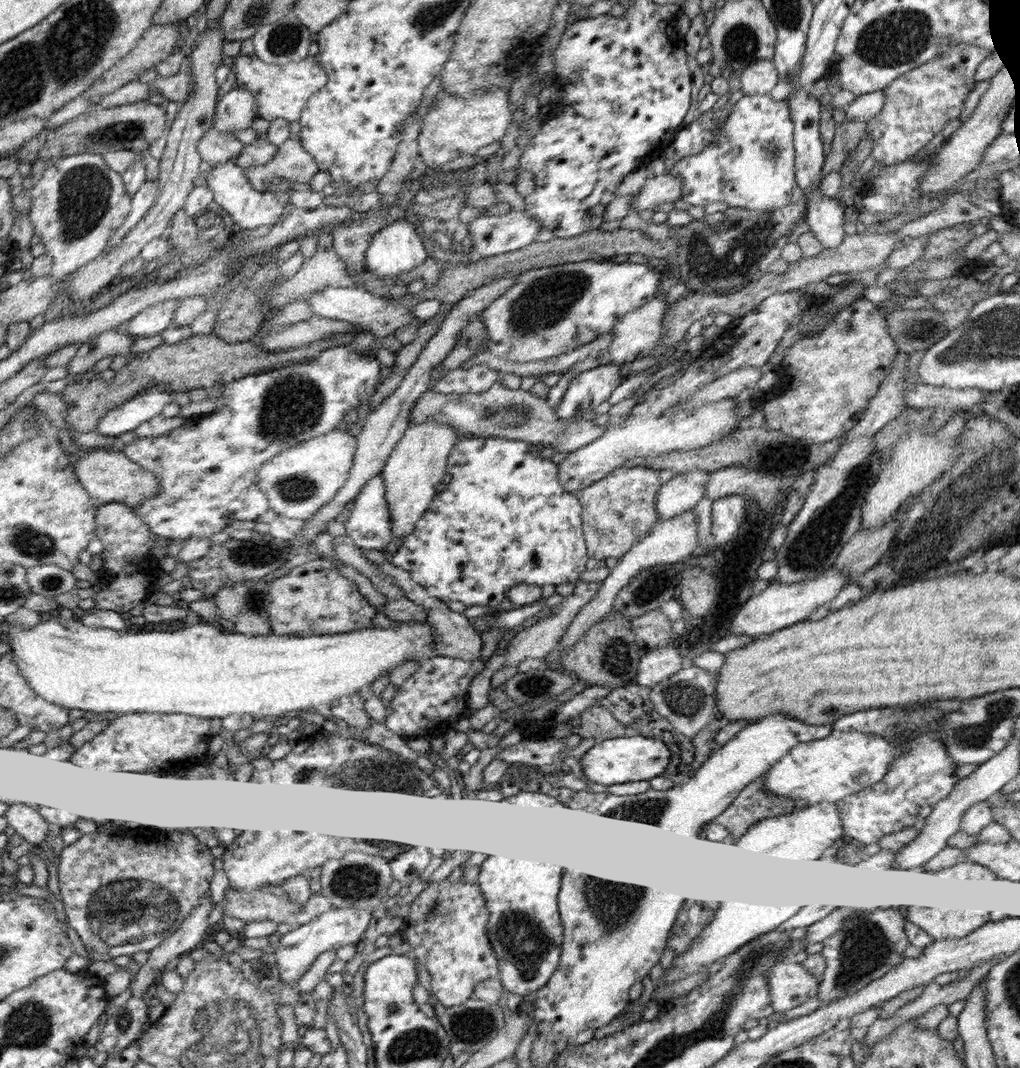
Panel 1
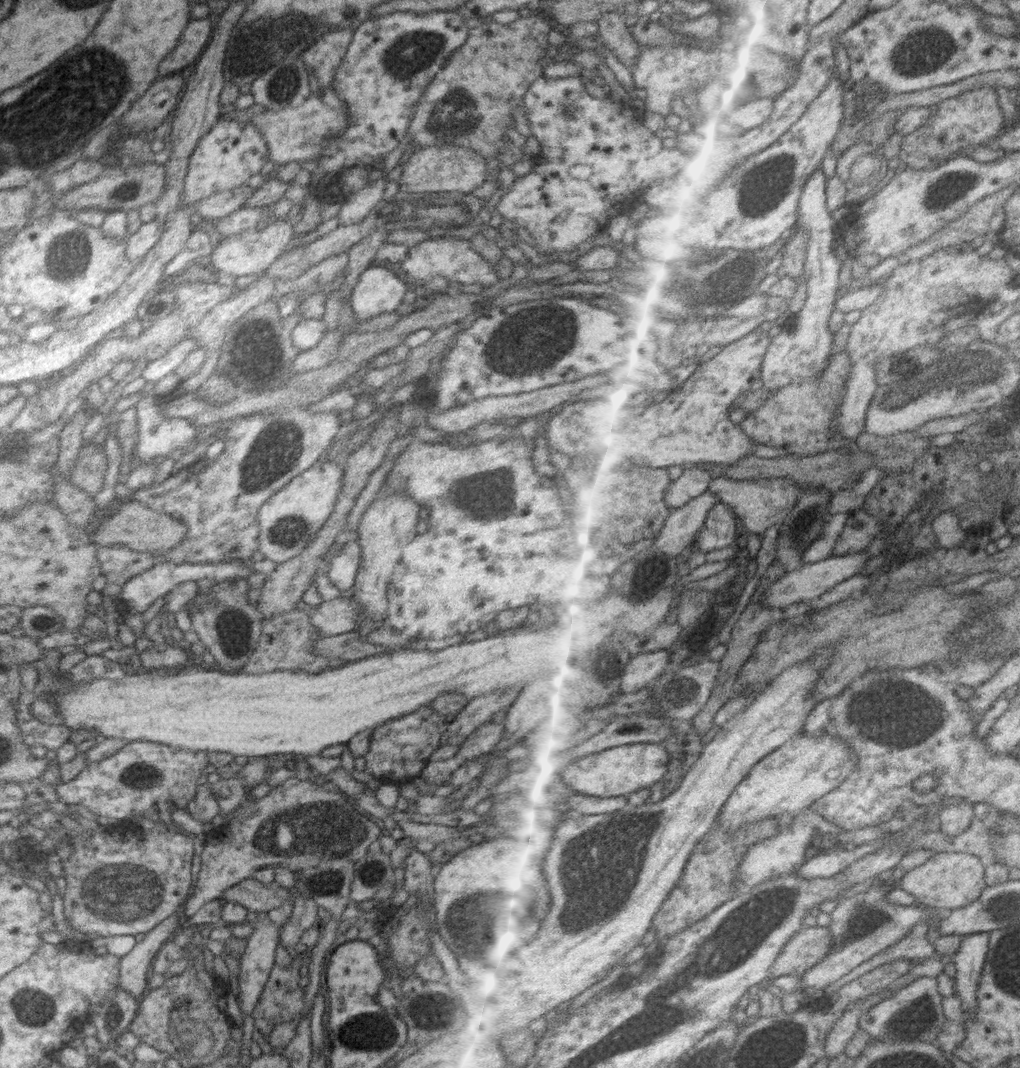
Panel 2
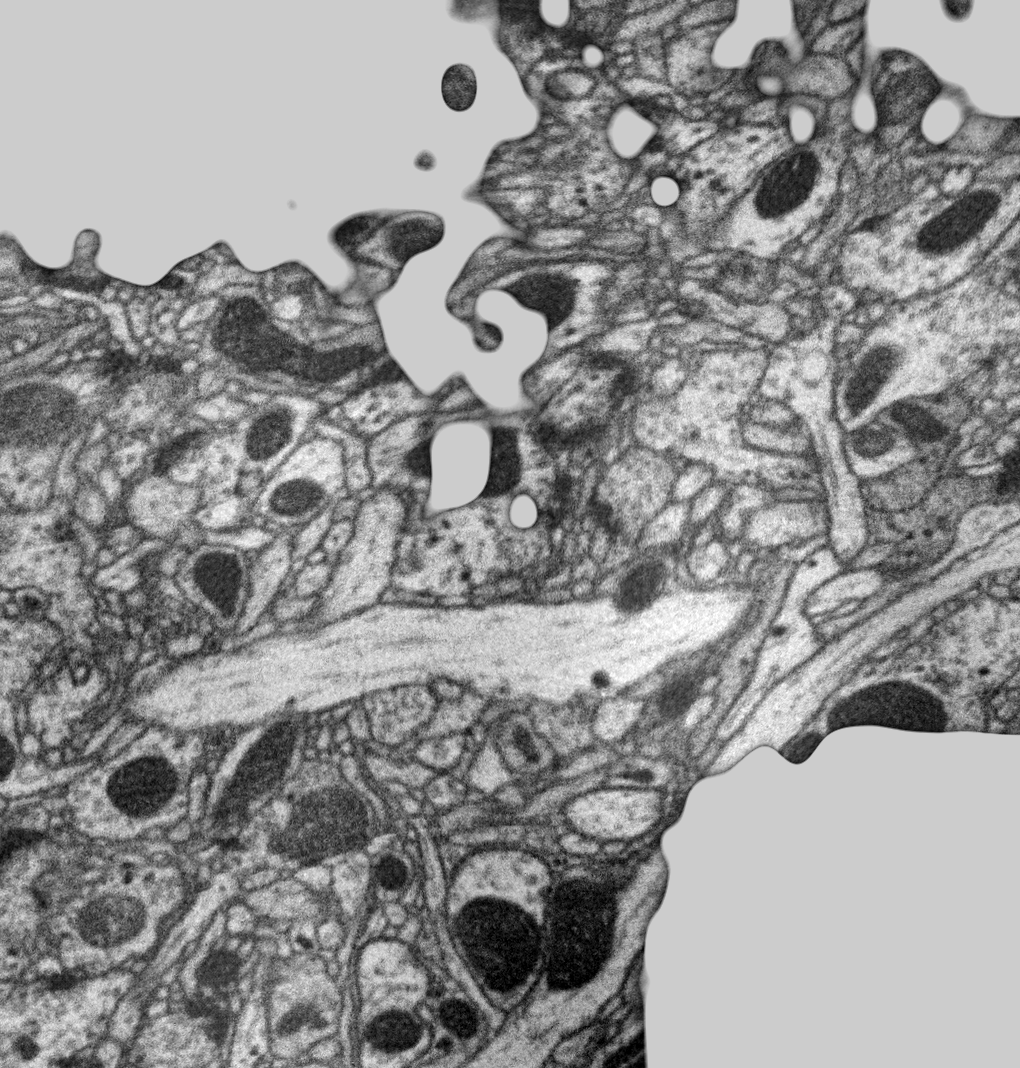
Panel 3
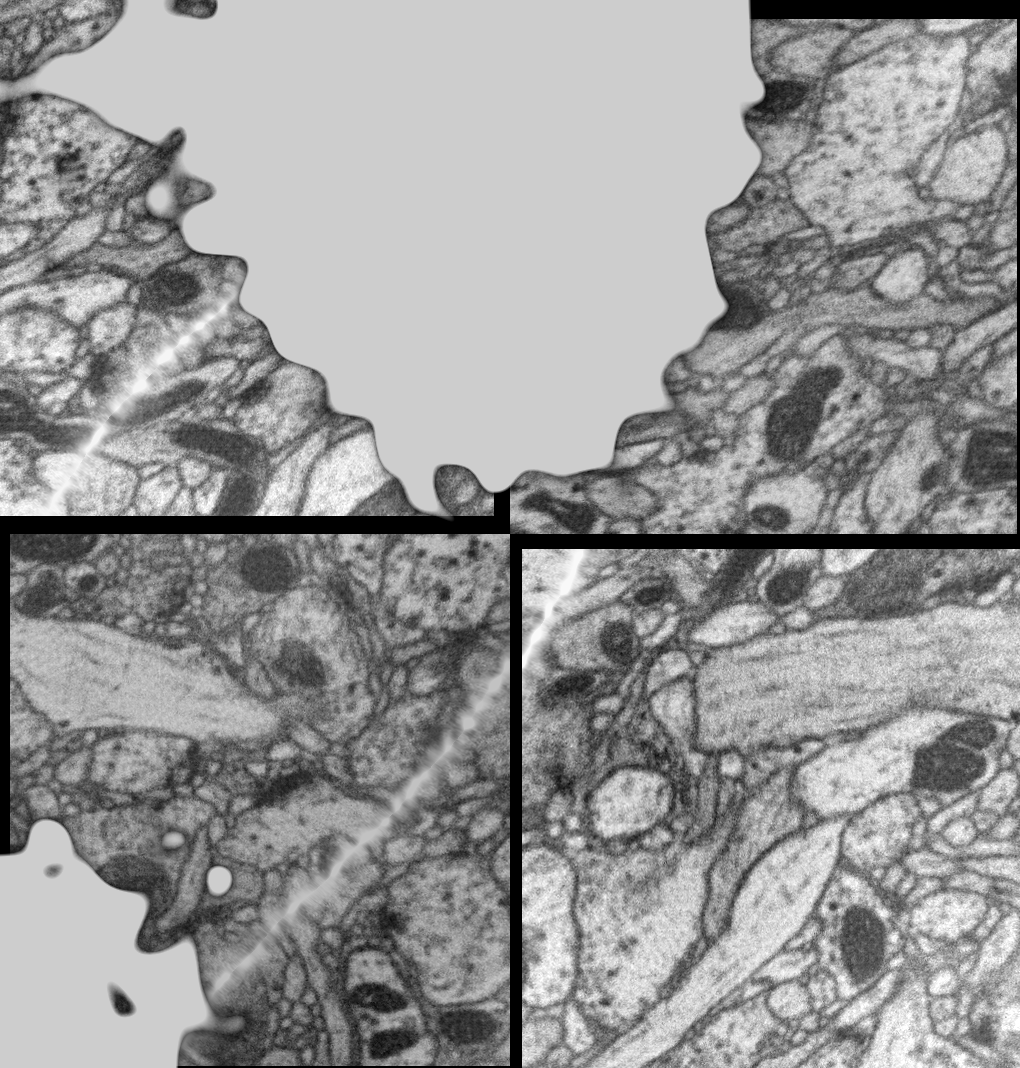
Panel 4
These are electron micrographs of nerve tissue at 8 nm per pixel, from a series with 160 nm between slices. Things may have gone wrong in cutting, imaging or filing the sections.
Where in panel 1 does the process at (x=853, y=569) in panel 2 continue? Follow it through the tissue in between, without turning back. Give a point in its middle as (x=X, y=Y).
(x=779, y=606)

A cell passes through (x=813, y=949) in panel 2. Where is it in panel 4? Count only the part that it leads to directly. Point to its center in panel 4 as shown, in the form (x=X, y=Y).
(x=789, y=1002)

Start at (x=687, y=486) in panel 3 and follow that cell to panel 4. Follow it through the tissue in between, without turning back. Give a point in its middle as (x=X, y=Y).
(x=153, y=496)

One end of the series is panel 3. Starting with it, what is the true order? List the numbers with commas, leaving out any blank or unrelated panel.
3, 2, 1, 4

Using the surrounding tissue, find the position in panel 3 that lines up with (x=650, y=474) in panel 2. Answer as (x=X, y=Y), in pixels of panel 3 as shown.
(x=644, y=471)

